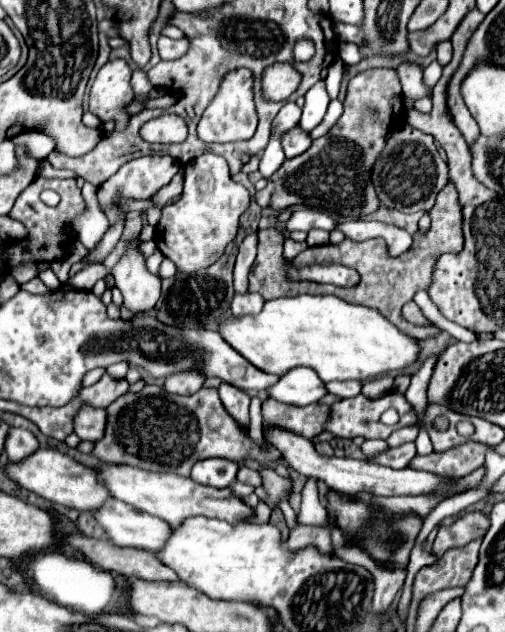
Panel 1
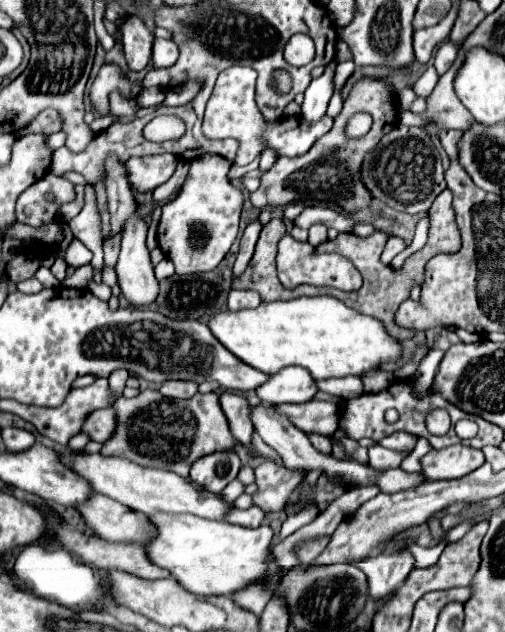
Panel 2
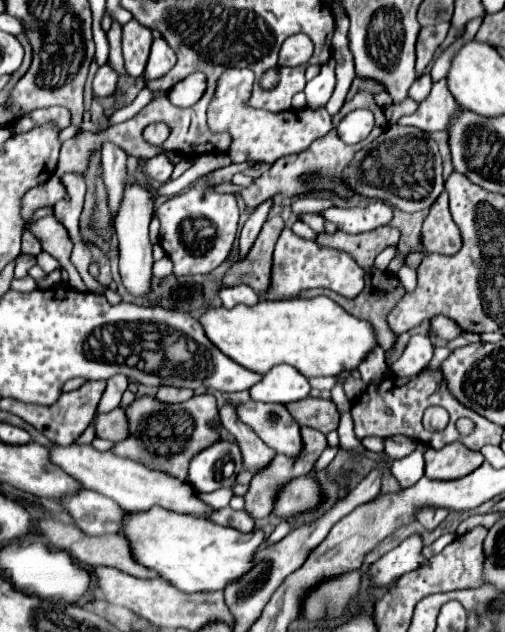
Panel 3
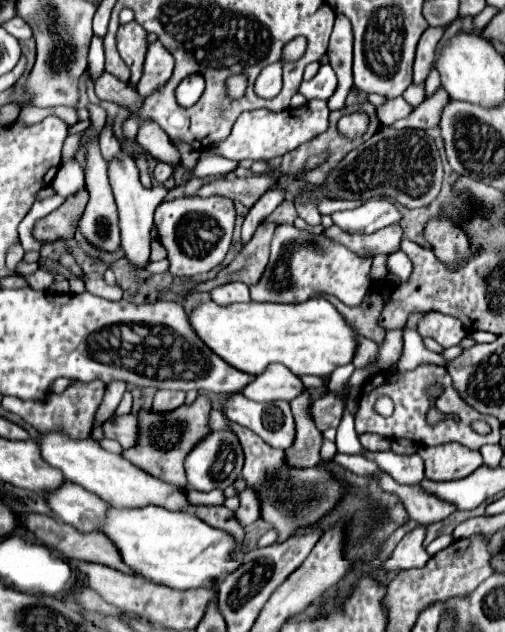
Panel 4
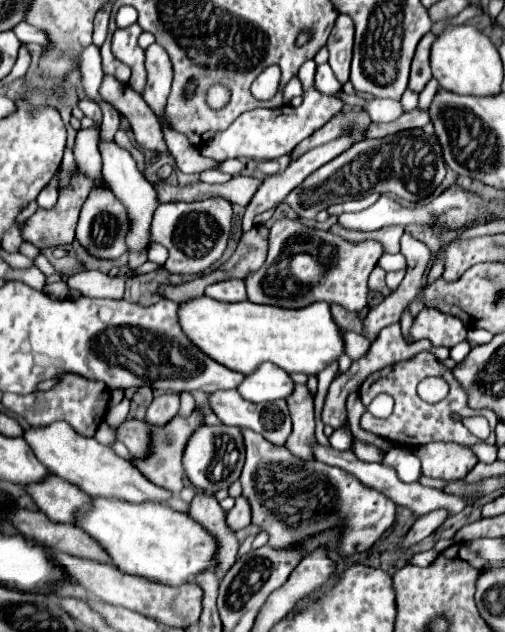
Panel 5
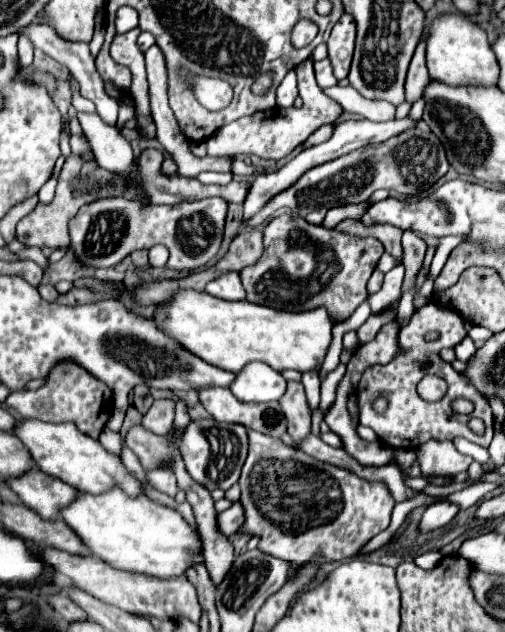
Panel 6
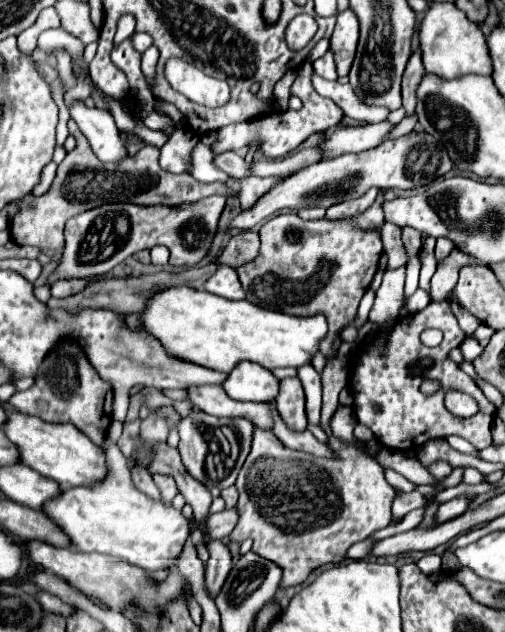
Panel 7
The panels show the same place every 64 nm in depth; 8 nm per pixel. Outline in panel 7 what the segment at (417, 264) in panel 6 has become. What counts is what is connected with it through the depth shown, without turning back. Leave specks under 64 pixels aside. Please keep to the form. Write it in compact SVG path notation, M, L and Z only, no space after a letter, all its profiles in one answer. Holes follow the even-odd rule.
M404 228L402 230L402 242L404 242L404 248L406 248L408 258L420 256L420 252L422 252L422 240L420 238L422 236L416 230L412 230L412 228Z

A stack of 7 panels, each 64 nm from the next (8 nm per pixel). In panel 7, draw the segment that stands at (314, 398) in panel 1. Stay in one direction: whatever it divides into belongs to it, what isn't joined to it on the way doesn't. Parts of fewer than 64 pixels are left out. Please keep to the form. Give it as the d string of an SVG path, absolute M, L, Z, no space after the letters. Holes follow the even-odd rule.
M240 362L222 386L230 398L240 402L272 402L280 392L280 380L256 362Z

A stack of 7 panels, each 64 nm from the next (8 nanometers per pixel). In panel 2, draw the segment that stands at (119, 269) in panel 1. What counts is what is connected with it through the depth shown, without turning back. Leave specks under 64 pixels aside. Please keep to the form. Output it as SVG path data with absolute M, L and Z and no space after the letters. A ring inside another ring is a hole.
M132 214L128 218L128 222L124 224L124 230L122 230L122 250L120 250L120 258L118 258L116 266L114 266L116 276L118 276L118 286L120 286L122 294L124 294L124 298L134 308L152 304L158 298L158 290L160 290L158 280L154 276L152 262L150 262L150 252L146 248L146 230L148 230L148 226L144 224L144 220L140 216Z

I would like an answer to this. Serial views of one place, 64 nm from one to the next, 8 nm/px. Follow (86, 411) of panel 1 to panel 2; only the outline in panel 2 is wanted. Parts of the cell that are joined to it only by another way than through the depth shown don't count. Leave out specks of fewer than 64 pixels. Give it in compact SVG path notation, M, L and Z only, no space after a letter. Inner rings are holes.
M102 408L92 412L92 416L88 416L88 420L84 420L84 428L82 432L90 436L90 440L94 442L106 442L112 436L112 428L116 426L116 416L112 408Z

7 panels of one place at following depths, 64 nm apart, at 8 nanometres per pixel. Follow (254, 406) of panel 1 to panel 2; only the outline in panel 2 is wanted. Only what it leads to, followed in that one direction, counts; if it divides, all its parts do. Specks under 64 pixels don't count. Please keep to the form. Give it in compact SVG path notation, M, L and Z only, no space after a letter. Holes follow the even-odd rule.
M254 429L252 433L252 443L256 448L258 455L263 458L271 458L276 460L279 465L283 465L283 461L281 457L274 451L271 447L269 447L260 437L257 431Z

